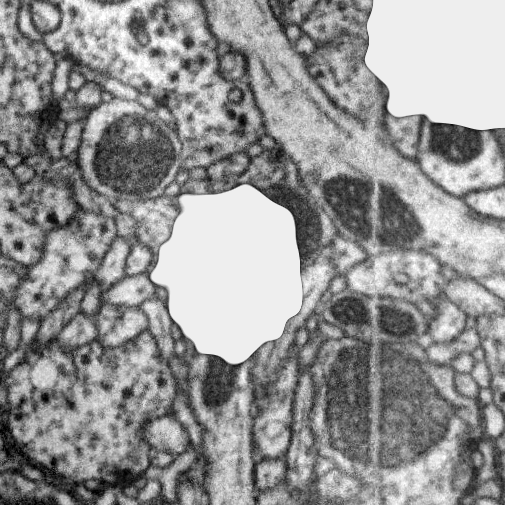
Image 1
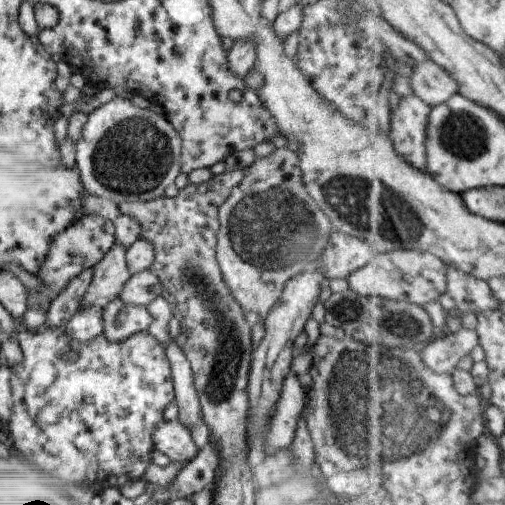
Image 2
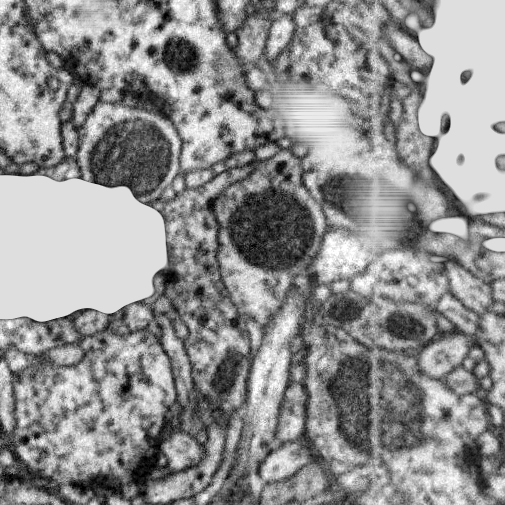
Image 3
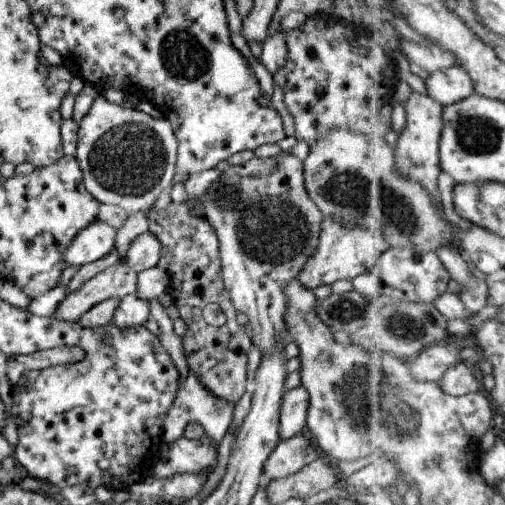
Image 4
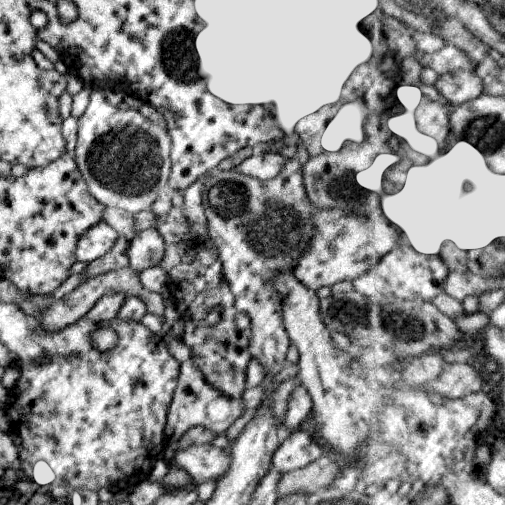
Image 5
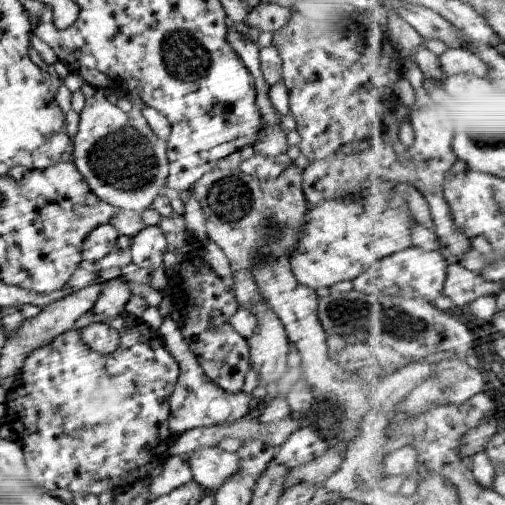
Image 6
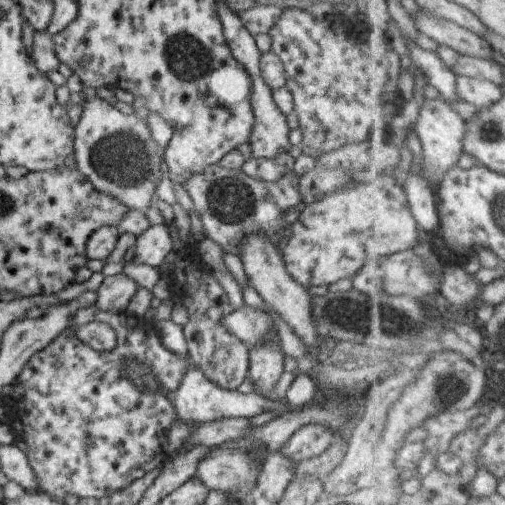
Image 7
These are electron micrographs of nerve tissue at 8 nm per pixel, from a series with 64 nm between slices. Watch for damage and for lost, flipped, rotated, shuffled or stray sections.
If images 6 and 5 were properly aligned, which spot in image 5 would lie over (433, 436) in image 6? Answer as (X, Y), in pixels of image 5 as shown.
(433, 436)

